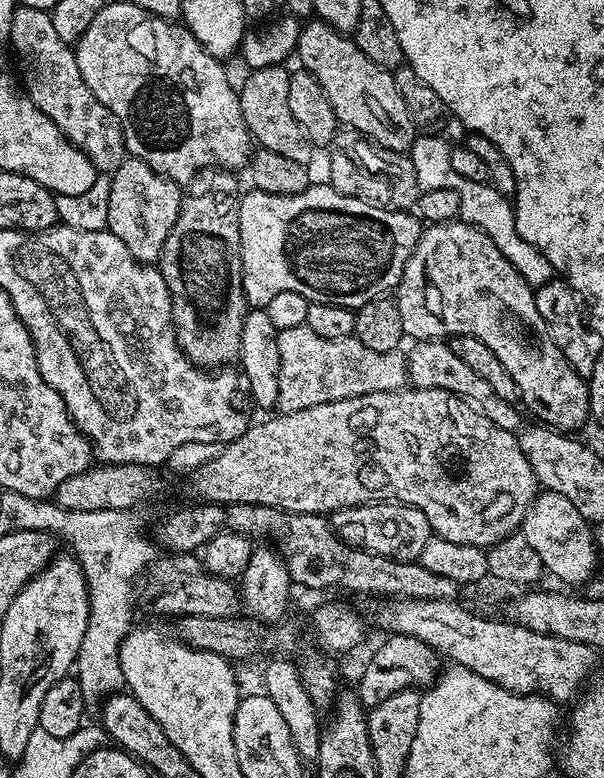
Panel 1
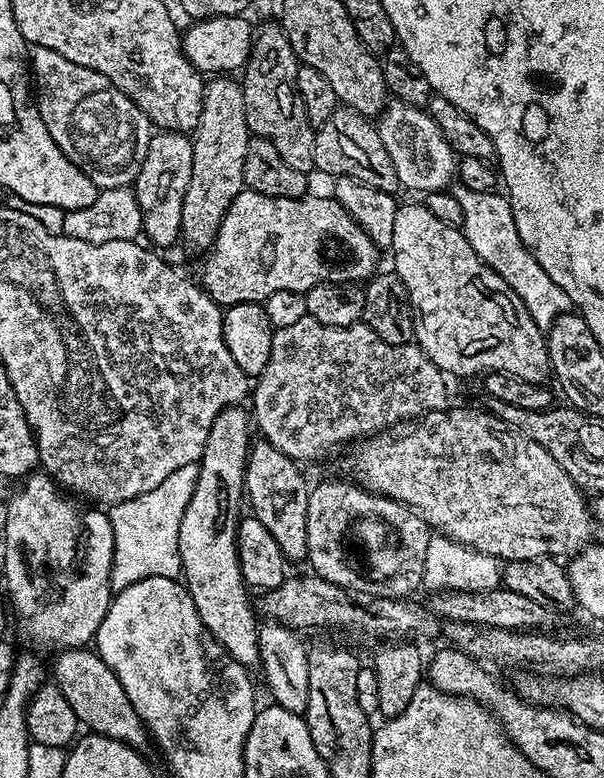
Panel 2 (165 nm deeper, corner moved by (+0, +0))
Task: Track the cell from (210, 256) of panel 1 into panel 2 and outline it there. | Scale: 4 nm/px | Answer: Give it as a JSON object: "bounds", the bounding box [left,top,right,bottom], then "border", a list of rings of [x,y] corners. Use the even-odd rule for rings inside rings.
{"bounds":[180,78,249,250],"border":[[[212,78],[207,81],[202,102],[202,114],[191,133],[192,142],[192,173],[190,186],[186,186],[186,198],[182,202],[182,226],[180,235],[183,243],[192,248],[207,250],[216,241],[222,218],[226,210],[234,202],[234,198],[245,191],[242,166],[246,162],[246,146],[249,138],[246,122],[246,106],[244,105],[244,89],[241,81],[236,78]]]}

